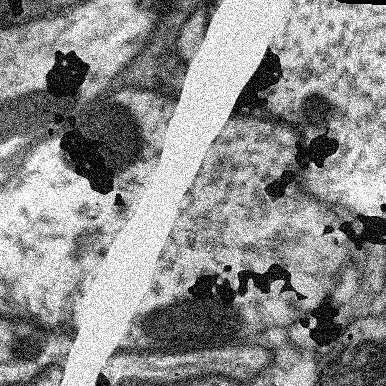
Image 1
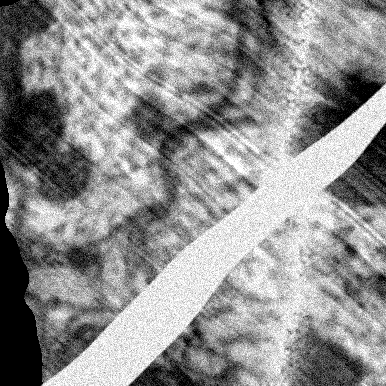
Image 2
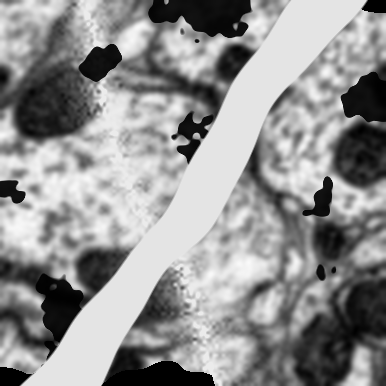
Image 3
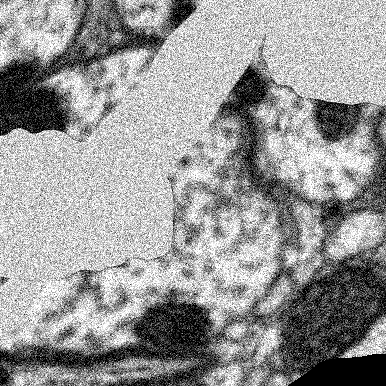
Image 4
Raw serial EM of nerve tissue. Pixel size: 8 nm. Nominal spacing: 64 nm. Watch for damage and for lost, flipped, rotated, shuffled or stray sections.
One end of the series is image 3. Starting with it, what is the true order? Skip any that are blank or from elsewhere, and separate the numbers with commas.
3, 1, 2, 4

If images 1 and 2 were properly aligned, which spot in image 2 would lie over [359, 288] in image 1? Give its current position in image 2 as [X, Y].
[128, 284]

